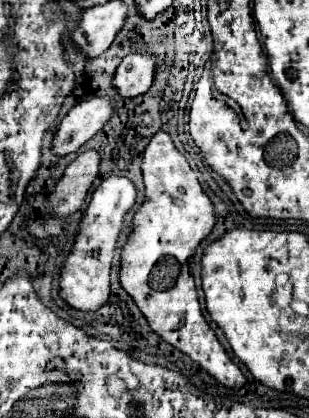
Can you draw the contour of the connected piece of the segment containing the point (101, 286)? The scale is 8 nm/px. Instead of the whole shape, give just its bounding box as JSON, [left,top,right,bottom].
[61,175,137,311]

